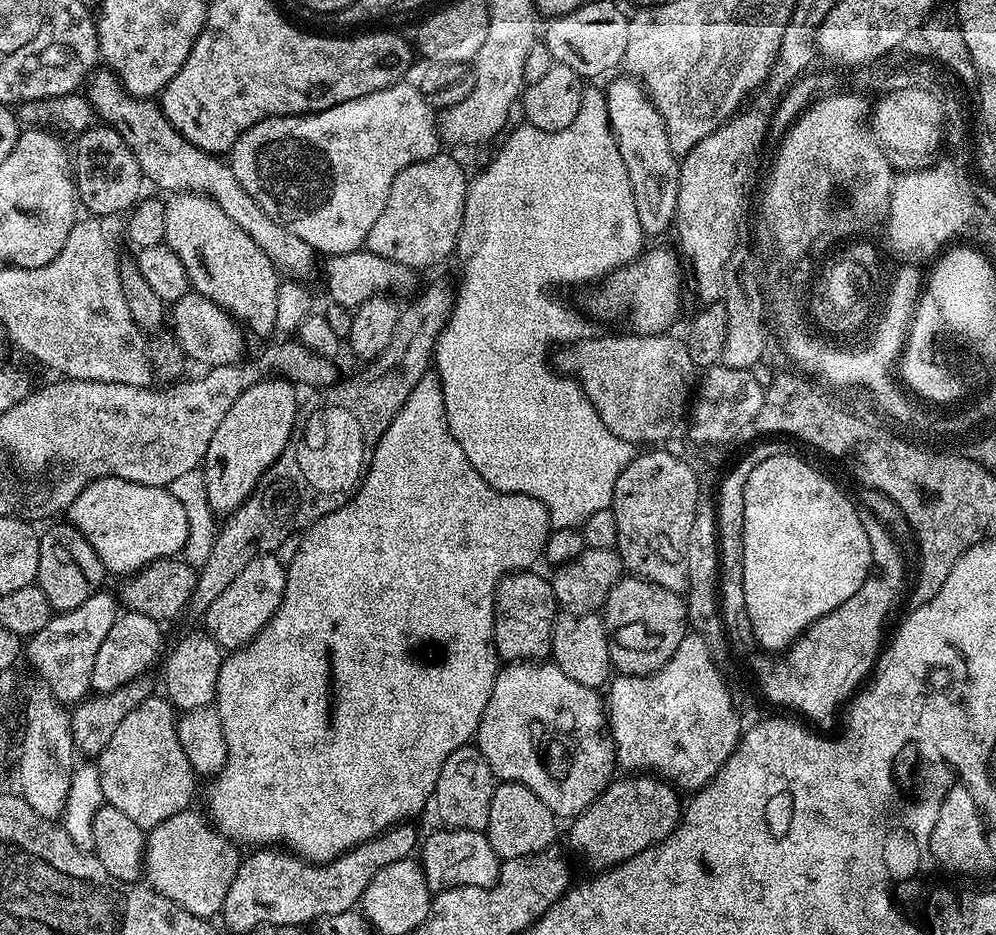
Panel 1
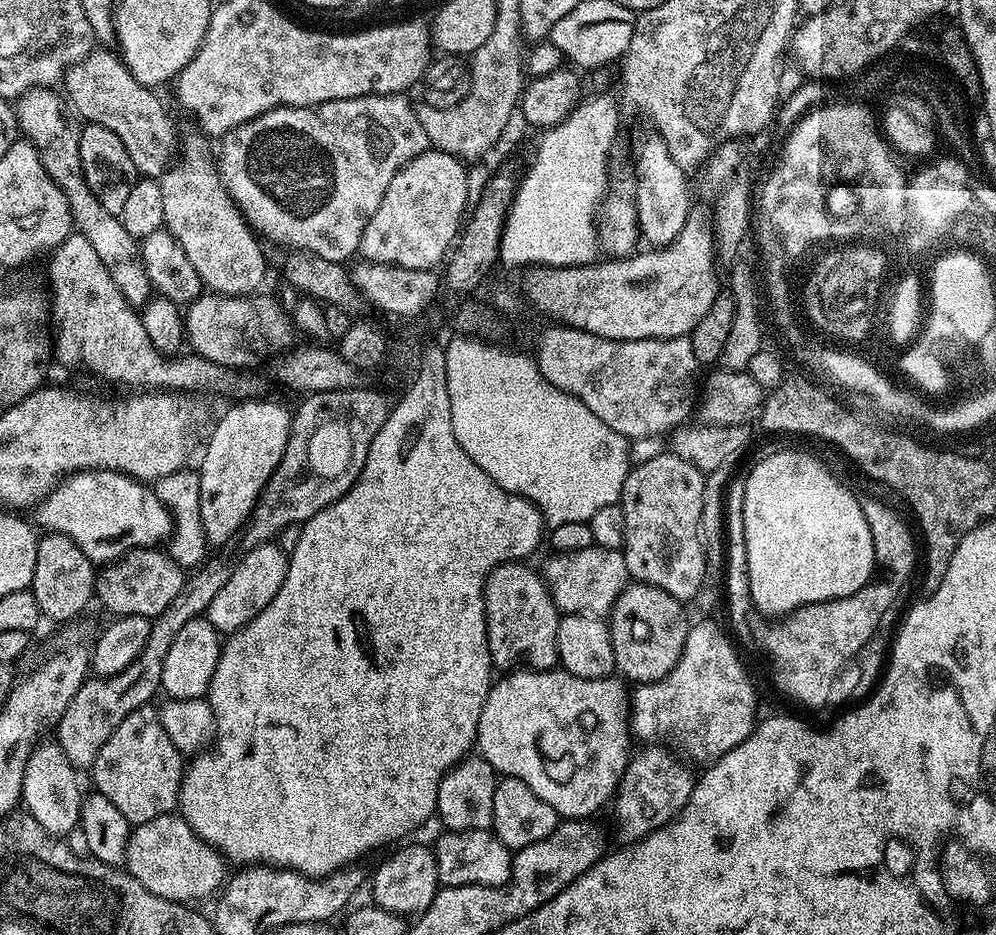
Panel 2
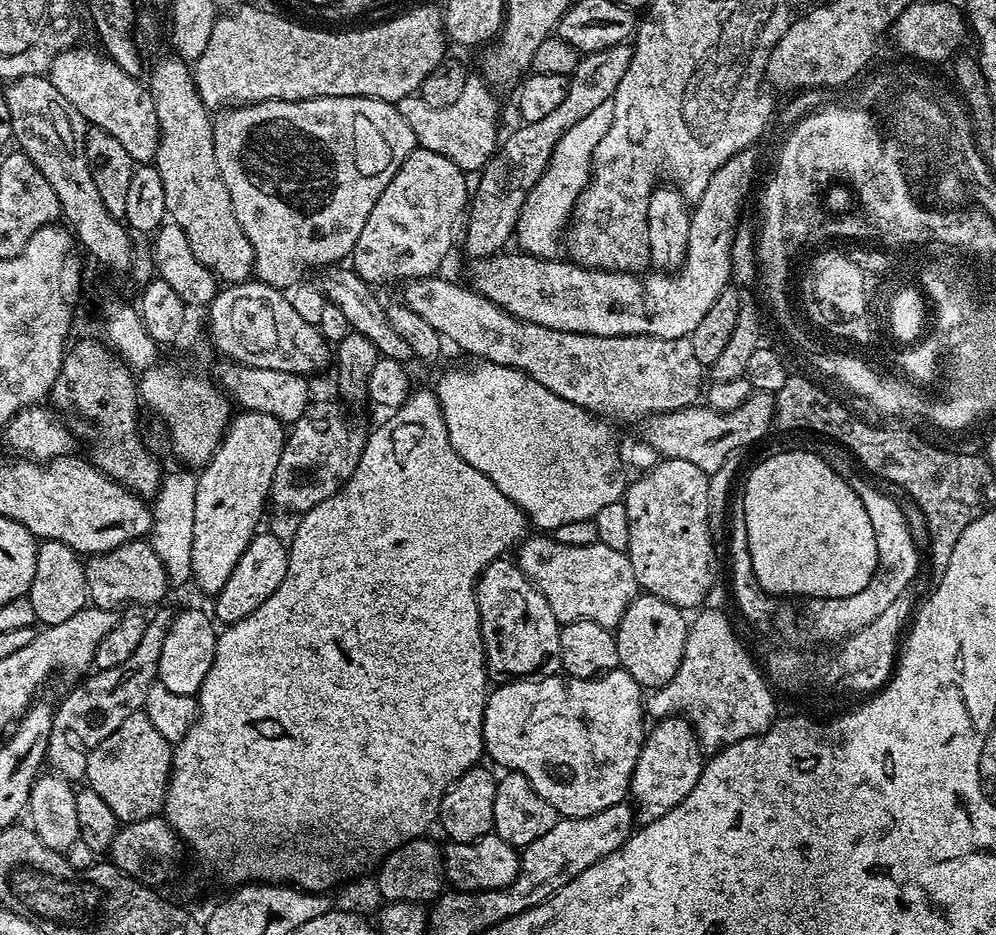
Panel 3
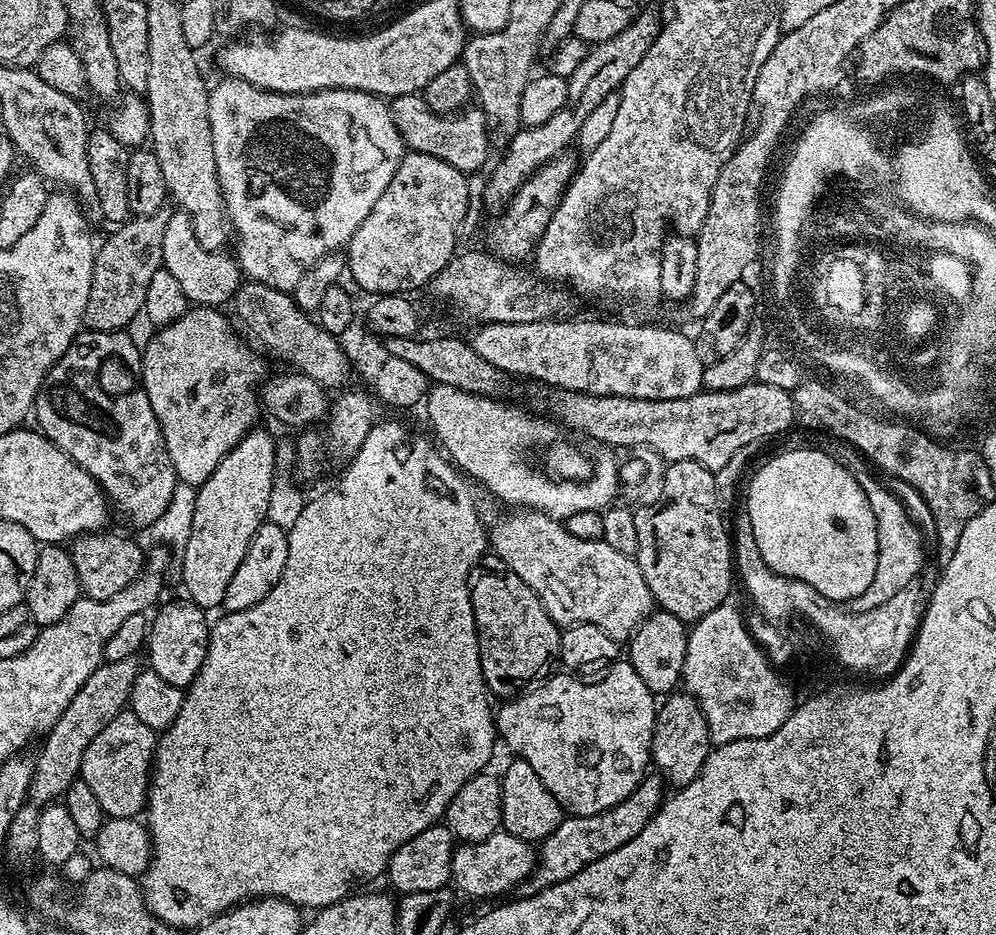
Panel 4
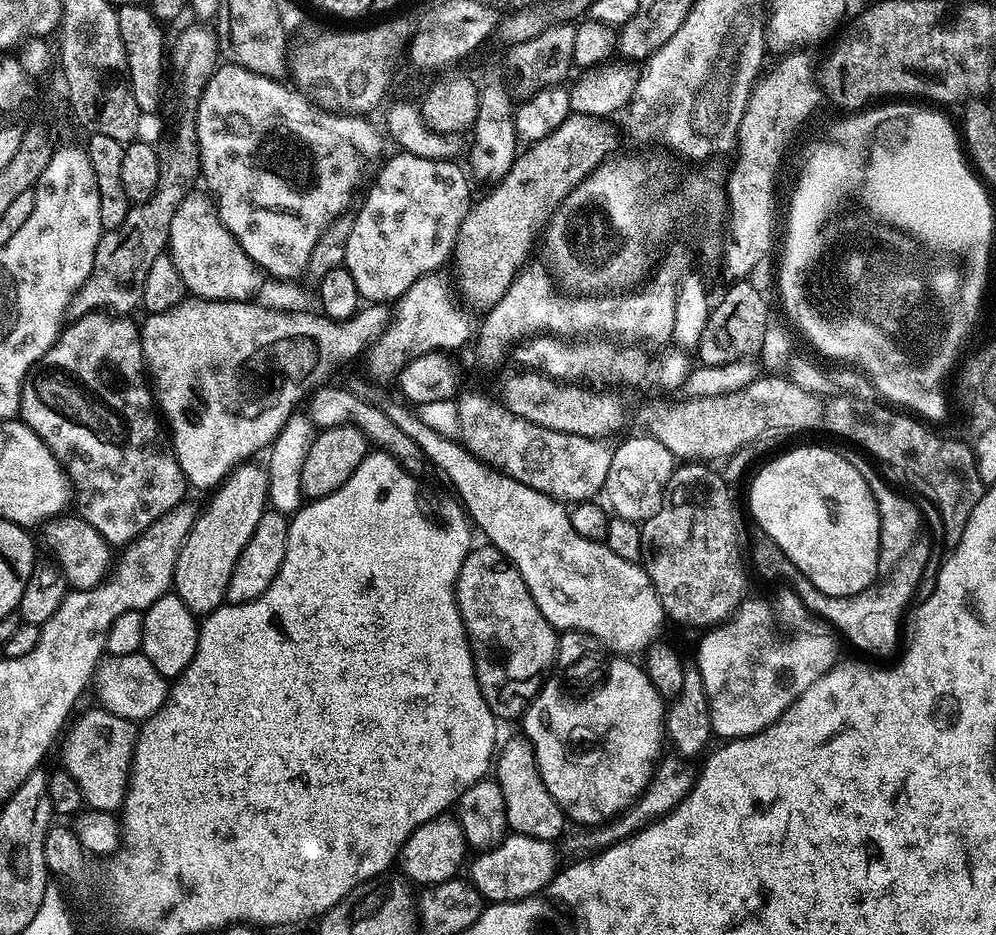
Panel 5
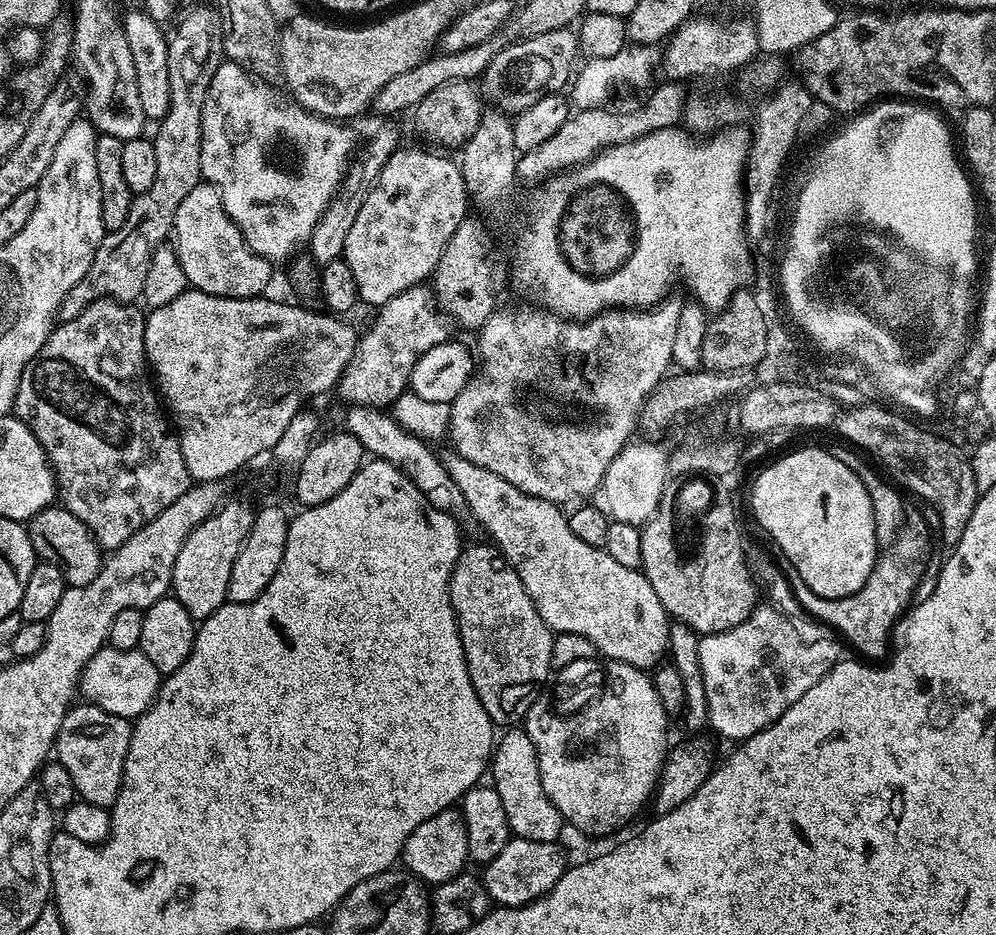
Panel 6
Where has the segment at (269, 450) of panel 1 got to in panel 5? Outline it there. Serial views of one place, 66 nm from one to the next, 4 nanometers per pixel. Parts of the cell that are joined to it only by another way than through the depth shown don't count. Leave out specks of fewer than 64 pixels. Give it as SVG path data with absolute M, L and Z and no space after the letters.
M253 462L237 464L218 487L211 493L208 505L196 512L196 520L184 540L182 550L178 554L178 562L174 570L175 595L186 602L191 612L207 614L225 603L226 586L230 586L230 578L234 574L234 566L238 562L238 554L250 542L250 534L254 534L254 526L258 526L258 518L269 507L268 473Z

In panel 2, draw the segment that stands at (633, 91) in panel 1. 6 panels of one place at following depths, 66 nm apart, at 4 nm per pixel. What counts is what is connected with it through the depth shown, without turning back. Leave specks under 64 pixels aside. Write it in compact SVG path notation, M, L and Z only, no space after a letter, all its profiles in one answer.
M645 128L634 138L632 156L636 174L636 223L639 226L641 239L649 247L664 247L672 244L674 238L682 232L692 202L688 198L687 173L671 158L666 144L659 133Z

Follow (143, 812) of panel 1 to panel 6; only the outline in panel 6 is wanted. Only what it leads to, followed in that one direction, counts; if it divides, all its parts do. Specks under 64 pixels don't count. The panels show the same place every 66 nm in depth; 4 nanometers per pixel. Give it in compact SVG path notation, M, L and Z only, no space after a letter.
M80 702L68 709L56 735L54 756L59 764L66 766L70 778L74 778L79 799L111 809L122 786L124 763L132 741L132 725L129 717L110 714L96 704Z

